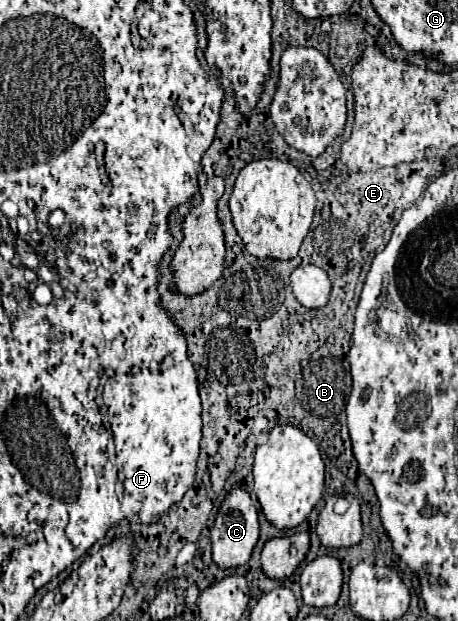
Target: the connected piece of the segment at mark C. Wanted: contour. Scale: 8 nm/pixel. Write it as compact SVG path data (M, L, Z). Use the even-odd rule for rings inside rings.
M235 486L221 502L221 508L217 512L215 524L211 528L211 542L213 542L213 562L219 568L237 568L245 564L251 558L253 546L259 540L259 522L257 522L257 508L251 500L251 496Z

